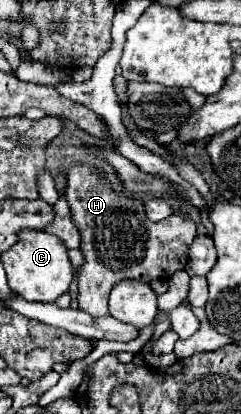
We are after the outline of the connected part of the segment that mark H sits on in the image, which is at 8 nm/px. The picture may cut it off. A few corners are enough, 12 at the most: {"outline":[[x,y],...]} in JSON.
{"outline":[[92,164],[66,200],[82,232],[78,304],[108,314],[120,280],[170,278],[196,222],[146,216]]}

